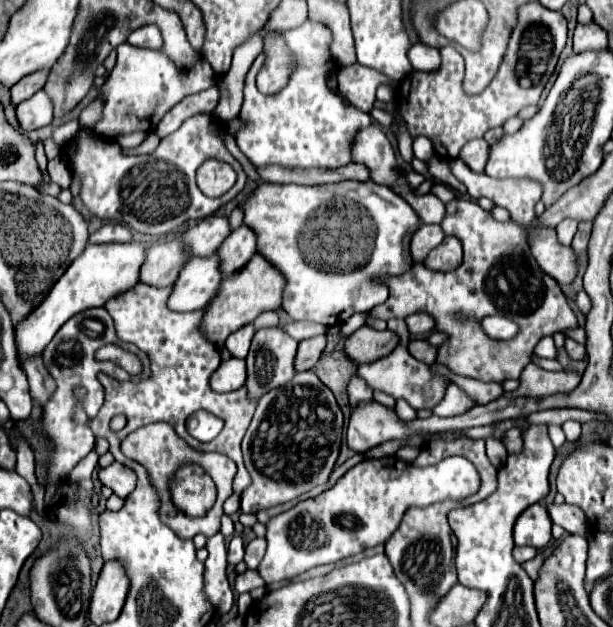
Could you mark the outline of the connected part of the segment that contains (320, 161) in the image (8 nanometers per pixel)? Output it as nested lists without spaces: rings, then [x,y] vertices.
[[[308,18],[298,28],[284,30],[282,36],[286,38],[290,52],[298,56],[298,72],[290,74],[288,84],[280,92],[264,96],[256,88],[256,74],[266,56],[260,54],[254,60],[246,74],[244,104],[240,110],[244,128],[236,134],[238,148],[256,168],[270,164],[286,168],[340,168],[350,164],[350,136],[354,136],[358,128],[366,128],[372,120],[362,110],[334,96],[328,88],[328,78],[338,68],[330,52],[330,28]]]

